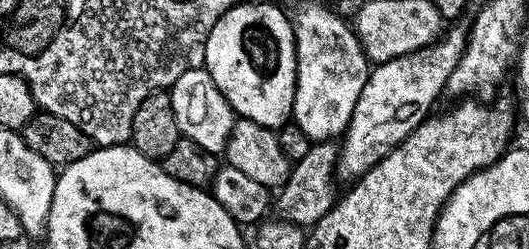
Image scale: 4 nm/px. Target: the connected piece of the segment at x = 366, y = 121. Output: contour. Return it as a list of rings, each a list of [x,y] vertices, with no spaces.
[[[456,26],[452,31],[439,37],[432,45],[422,47],[412,54],[398,56],[389,62],[380,65],[373,65],[368,71],[368,79],[362,88],[362,96],[358,96],[358,104],[354,104],[354,112],[348,121],[348,128],[342,135],[342,141],[338,146],[338,157],[336,159],[336,178],[344,181],[344,184],[351,183],[360,178],[374,164],[378,164],[390,153],[399,142],[406,140],[414,128],[418,128],[425,118],[433,113],[432,105],[436,97],[445,91],[448,84],[450,72],[458,68],[458,60],[464,54],[468,46],[467,29]]]

